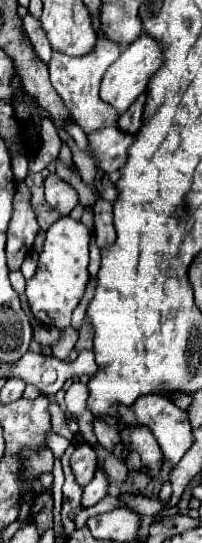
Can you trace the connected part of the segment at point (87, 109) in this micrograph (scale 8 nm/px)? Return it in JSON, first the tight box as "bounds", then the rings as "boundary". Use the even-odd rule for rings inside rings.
{"bounds":[49,29,121,133],"boundary":[[[99,29],[97,33],[97,45],[91,53],[83,55],[83,57],[69,57],[61,51],[53,51],[53,57],[49,61],[49,73],[51,73],[51,83],[55,87],[55,91],[59,93],[59,97],[63,99],[67,111],[71,113],[73,121],[85,131],[85,133],[93,133],[103,129],[105,125],[117,125],[119,121],[119,113],[117,109],[113,109],[113,105],[105,103],[99,97],[99,89],[101,89],[101,77],[105,75],[105,69],[109,69],[109,65],[119,57],[121,53],[121,45],[111,41],[109,37],[105,37],[105,33]]]}

